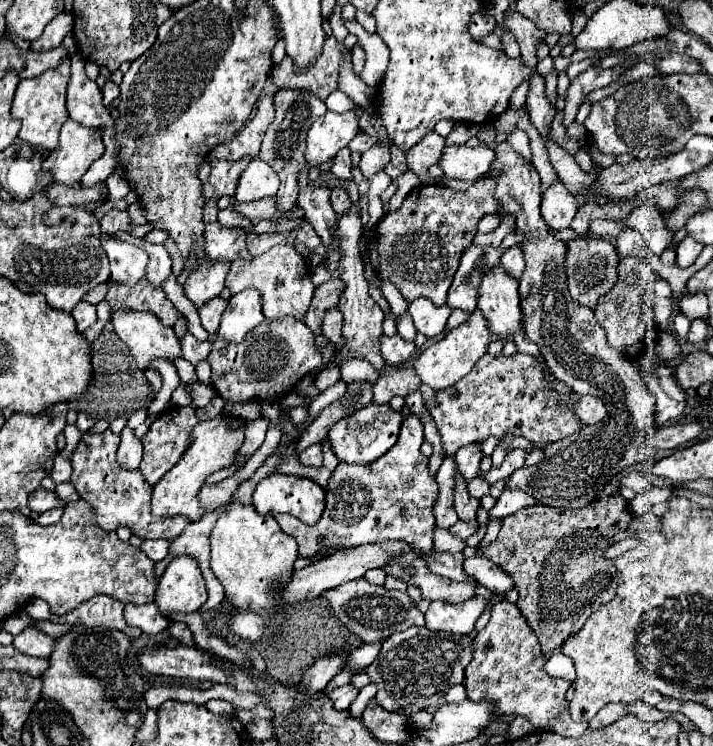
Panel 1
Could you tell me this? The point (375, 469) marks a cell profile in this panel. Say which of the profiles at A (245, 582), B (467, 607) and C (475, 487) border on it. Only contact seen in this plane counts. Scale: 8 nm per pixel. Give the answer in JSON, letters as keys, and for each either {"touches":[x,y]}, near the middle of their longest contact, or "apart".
{"A":{"touches":[287,534]},"B":"apart","C":"apart"}

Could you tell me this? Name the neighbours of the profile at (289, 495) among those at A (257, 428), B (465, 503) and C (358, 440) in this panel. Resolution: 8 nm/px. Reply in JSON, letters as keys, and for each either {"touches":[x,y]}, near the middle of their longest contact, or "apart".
{"A":"apart","B":"apart","C":"apart"}

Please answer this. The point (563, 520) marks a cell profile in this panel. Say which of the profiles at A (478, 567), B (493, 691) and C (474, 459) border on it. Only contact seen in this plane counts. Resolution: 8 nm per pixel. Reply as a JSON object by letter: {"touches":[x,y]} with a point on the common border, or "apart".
{"A":{"touches":[498,566]},"B":{"touches":[531,629]},"C":"apart"}

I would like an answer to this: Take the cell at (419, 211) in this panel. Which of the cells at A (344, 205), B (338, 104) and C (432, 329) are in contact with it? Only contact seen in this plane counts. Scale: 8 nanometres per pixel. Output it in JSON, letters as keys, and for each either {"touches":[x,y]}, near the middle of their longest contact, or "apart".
{"A":"apart","B":"apart","C":{"touches":[429,299]}}

